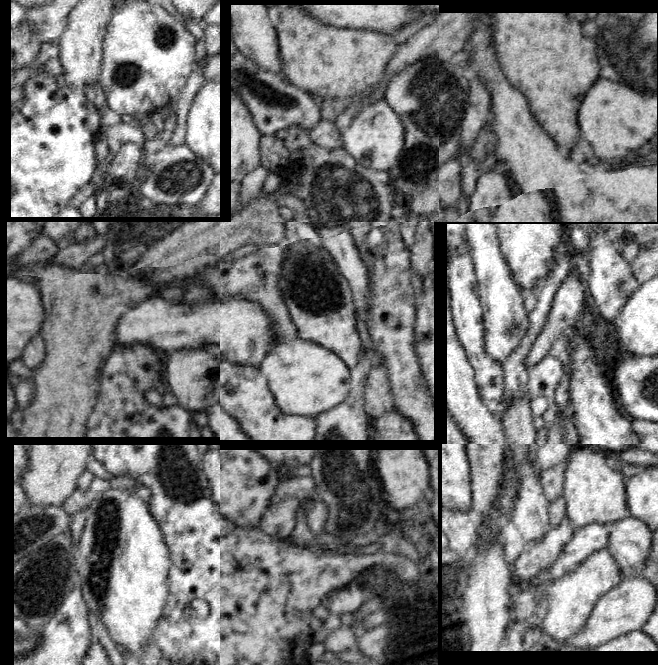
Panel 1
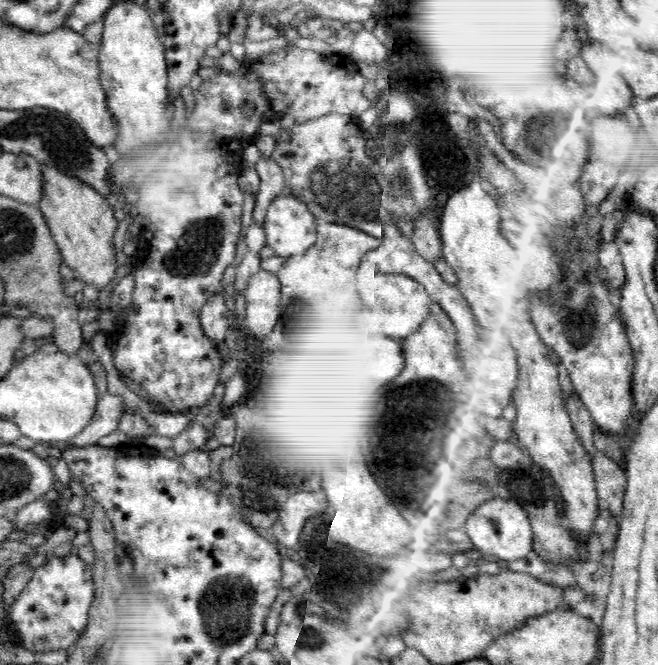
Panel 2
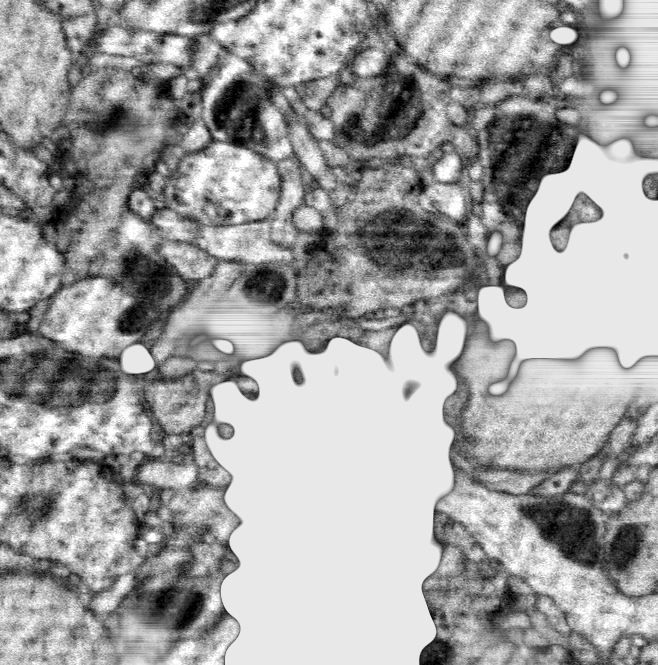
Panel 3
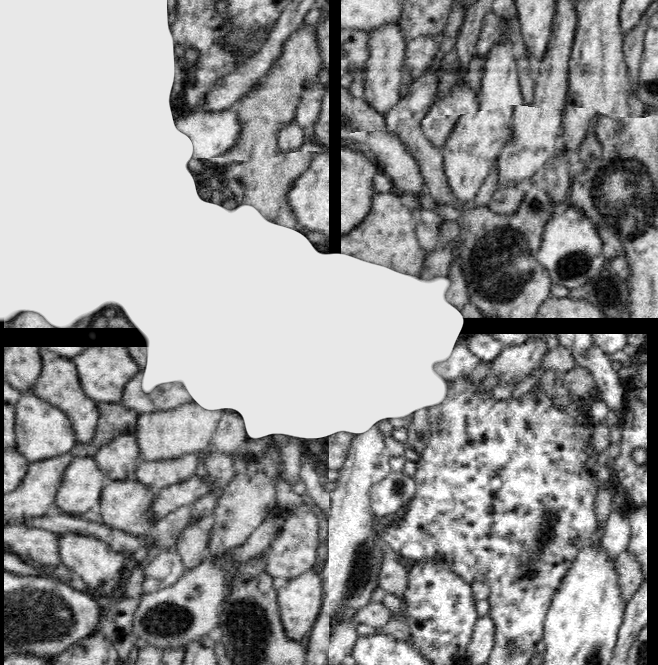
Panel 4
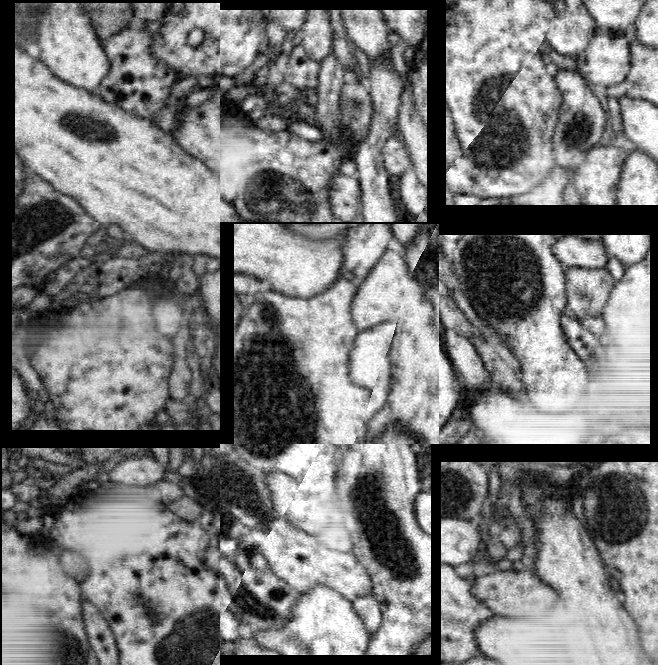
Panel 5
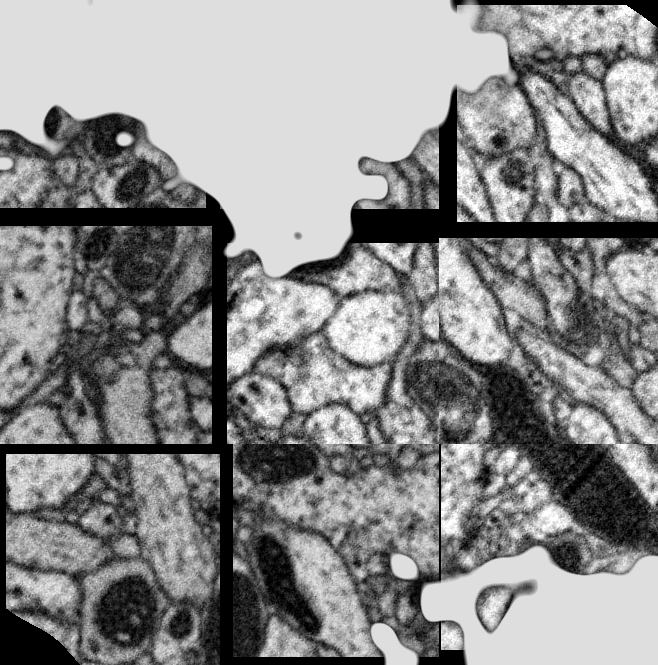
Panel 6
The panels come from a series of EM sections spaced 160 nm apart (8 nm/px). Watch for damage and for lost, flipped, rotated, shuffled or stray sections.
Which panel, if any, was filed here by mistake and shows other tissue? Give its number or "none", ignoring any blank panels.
3

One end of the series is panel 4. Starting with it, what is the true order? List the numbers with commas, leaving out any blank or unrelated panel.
4, 1, 6, 2, 5

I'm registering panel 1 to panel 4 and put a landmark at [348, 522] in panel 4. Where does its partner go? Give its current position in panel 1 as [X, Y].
[365, 561]

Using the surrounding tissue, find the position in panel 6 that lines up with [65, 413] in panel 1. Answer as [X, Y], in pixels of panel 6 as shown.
[165, 484]

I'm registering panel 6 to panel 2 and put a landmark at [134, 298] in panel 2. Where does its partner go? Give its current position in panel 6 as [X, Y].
[173, 486]

